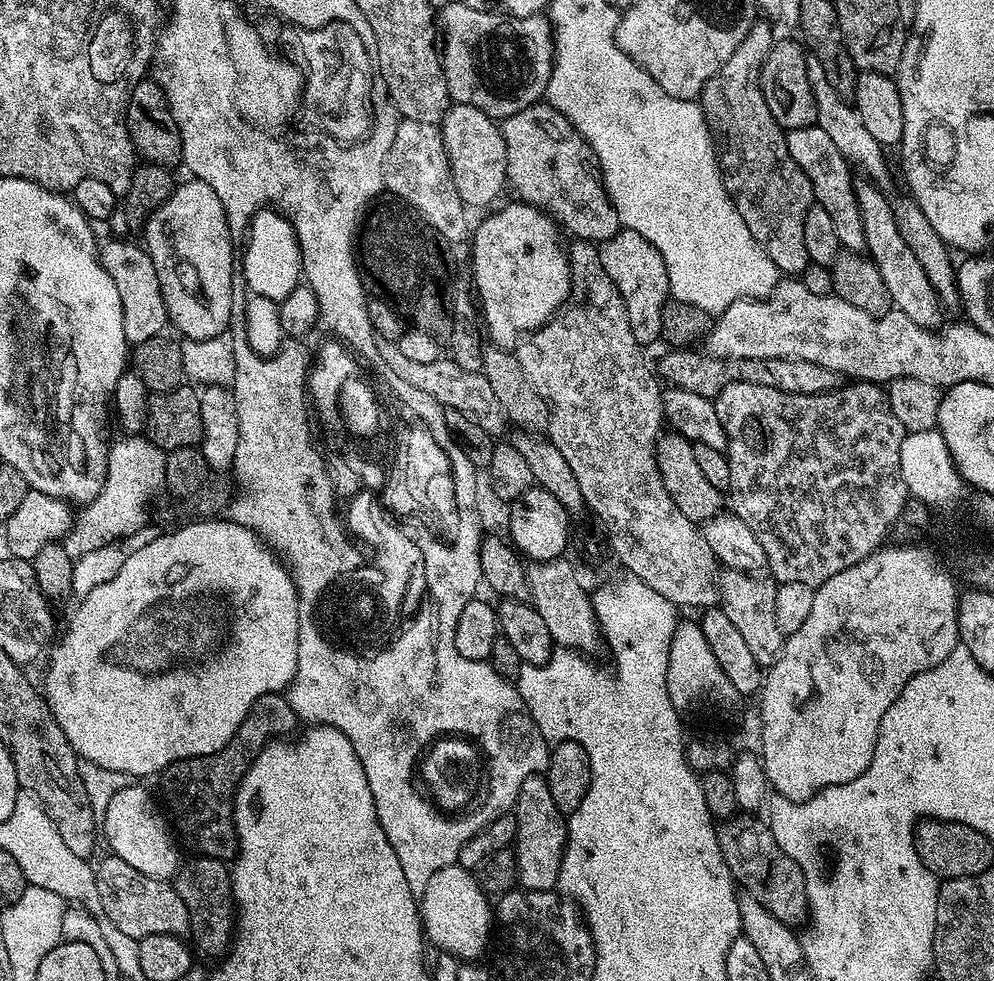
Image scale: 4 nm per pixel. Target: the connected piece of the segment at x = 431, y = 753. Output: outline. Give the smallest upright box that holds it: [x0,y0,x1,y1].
[418,738,490,814]

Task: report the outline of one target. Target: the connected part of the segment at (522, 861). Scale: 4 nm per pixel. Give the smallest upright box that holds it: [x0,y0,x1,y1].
[514,774,566,891]

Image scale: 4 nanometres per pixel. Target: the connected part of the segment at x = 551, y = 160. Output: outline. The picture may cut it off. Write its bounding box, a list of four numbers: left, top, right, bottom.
[500,102,622,246]

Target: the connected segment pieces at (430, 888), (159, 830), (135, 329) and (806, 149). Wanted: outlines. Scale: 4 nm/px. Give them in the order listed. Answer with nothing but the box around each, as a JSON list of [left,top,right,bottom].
[[418,866,490,961],[100,784,180,882],[98,240,169,346],[786,123,866,253]]

